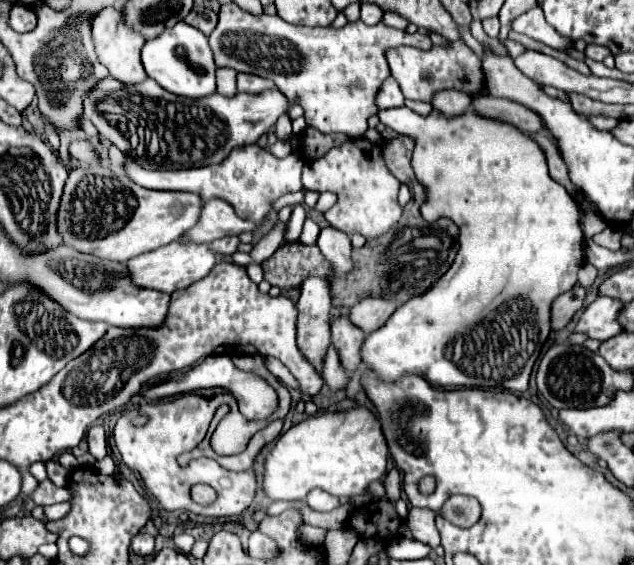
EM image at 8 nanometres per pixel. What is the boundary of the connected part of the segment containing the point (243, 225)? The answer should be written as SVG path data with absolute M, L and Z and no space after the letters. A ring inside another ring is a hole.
M209 199L203 203L197 225L191 227L181 239L211 243L215 239L221 239L227 235L239 235L243 231L253 231L253 229L255 229L255 223L243 221L241 217L237 217L233 207L227 201Z

